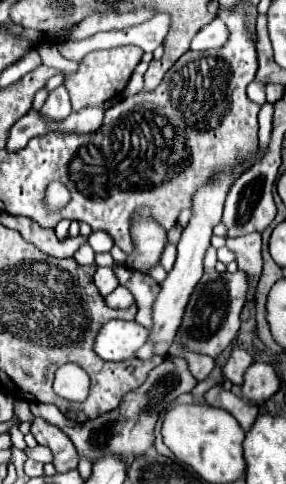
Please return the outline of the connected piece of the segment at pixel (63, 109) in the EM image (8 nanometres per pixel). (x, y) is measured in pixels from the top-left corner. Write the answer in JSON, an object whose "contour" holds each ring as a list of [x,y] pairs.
{"contour":[[[63,84],[49,94],[49,98],[45,100],[45,104],[41,108],[41,114],[51,118],[51,120],[61,120],[61,118],[67,118],[71,114],[69,94],[67,94],[67,88]]]}

